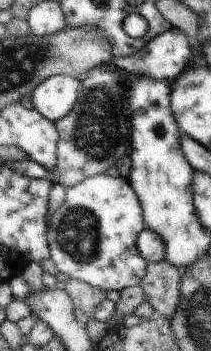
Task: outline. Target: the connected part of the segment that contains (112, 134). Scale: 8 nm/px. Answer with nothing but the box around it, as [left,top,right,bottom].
[54,64,132,188]

